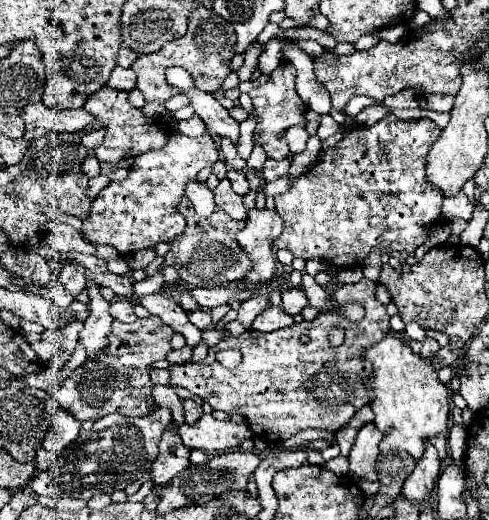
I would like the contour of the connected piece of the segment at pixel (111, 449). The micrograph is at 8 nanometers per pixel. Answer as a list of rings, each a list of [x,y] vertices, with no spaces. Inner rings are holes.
[[[158,407],[154,413],[144,417],[120,417],[106,415],[92,425],[90,431],[82,431],[60,457],[48,467],[48,471],[38,473],[30,487],[36,495],[42,497],[76,497],[90,499],[98,493],[114,493],[122,491],[126,485],[138,481],[146,469],[154,463],[158,455],[158,441],[164,429],[172,423],[170,409]]]

